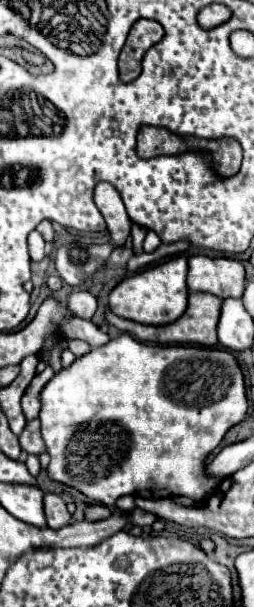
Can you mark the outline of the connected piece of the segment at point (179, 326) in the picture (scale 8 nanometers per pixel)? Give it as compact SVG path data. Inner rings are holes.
M189 292L187 298L187 310L183 312L181 320L175 320L173 324L165 326L145 326L137 324L133 320L125 320L115 316L111 310L105 310L105 322L113 324L125 334L135 336L141 342L155 342L155 344L197 344L197 346L217 346L217 320L221 312L221 298L207 294L207 292Z

